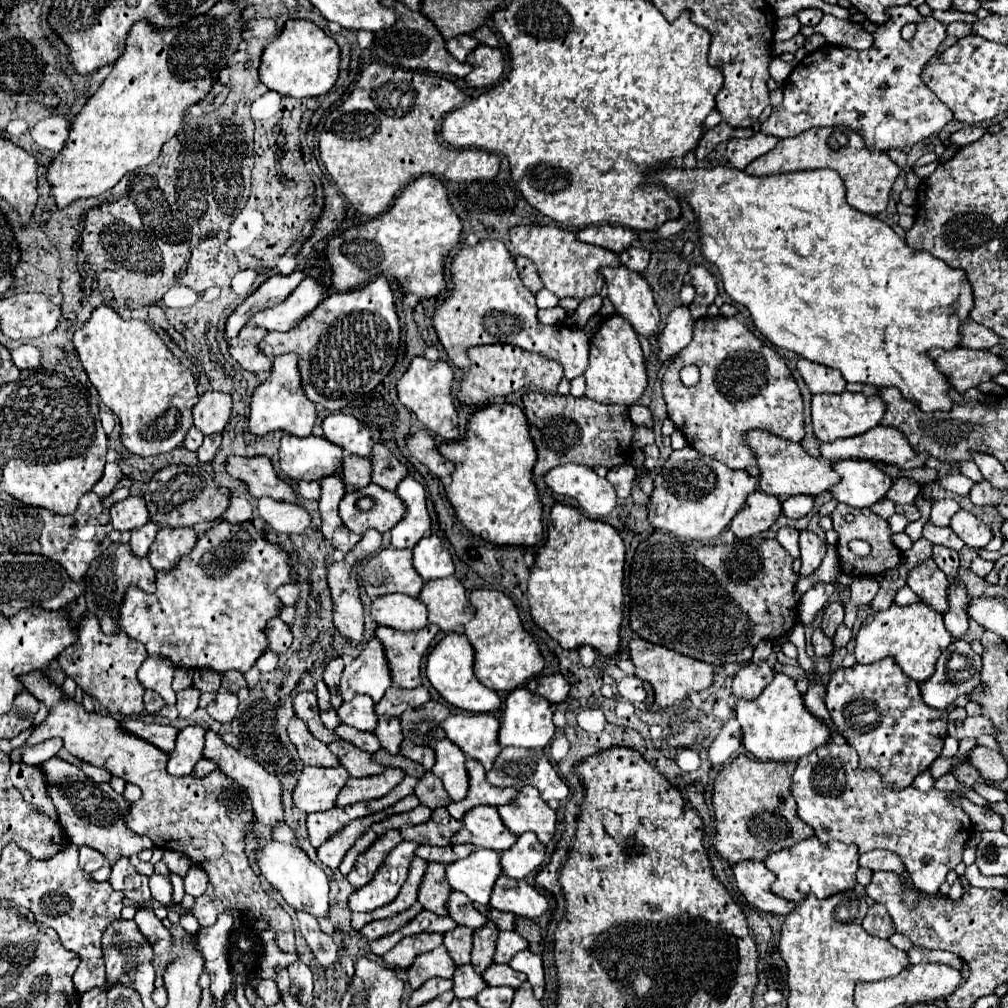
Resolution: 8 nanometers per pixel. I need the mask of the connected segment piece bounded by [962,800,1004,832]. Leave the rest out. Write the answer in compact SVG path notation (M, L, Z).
M968 800L968 802L962 802L962 808L970 814L974 826L976 826L980 832L984 832L984 830L1002 830L1002 826L1004 826L1004 818L1002 818L998 812L990 810L990 808L976 806L976 804L972 804L970 800Z

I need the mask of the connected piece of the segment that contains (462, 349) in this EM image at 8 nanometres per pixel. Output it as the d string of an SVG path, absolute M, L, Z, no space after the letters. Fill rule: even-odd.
M482 240L476 246L466 246L456 252L452 260L452 294L434 312L432 324L438 332L442 346L446 348L450 360L462 368L470 368L468 348L478 344L512 344L522 350L542 354L564 366L564 376L568 380L584 374L588 362L588 334L584 328L576 326L546 326L540 324L534 302L534 294L524 286L514 256L498 240Z

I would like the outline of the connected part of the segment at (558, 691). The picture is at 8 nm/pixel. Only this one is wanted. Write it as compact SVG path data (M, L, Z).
M552 674L552 676L540 676L538 678L538 688L536 694L544 696L552 704L560 704L568 698L570 694L570 684L562 674Z

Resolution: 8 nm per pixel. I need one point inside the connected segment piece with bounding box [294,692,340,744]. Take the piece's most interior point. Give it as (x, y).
(306, 706)

